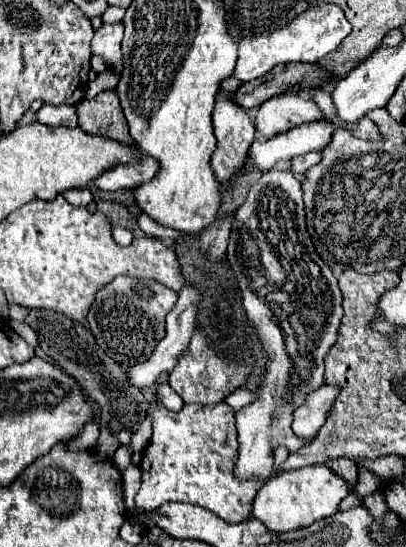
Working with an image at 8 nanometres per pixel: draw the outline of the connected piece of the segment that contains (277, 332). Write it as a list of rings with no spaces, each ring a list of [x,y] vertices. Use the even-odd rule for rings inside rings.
[[[270,169],[260,181],[250,189],[248,199],[236,211],[236,221],[232,225],[232,235],[228,243],[228,263],[234,269],[238,289],[242,293],[242,305],[246,309],[248,321],[256,327],[260,345],[268,353],[268,369],[264,375],[264,383],[258,389],[258,401],[248,407],[236,411],[236,429],[238,429],[238,459],[234,467],[236,479],[270,479],[274,467],[274,449],[278,445],[286,445],[288,451],[296,451],[304,447],[306,439],[296,439],[292,435],[292,413],[300,403],[304,403],[306,395],[324,383],[324,357],[330,347],[338,339],[340,319],[342,319],[342,293],[338,289],[338,281],[330,267],[316,253],[312,237],[306,231],[306,215],[302,201],[300,181],[294,179],[288,169]]]

